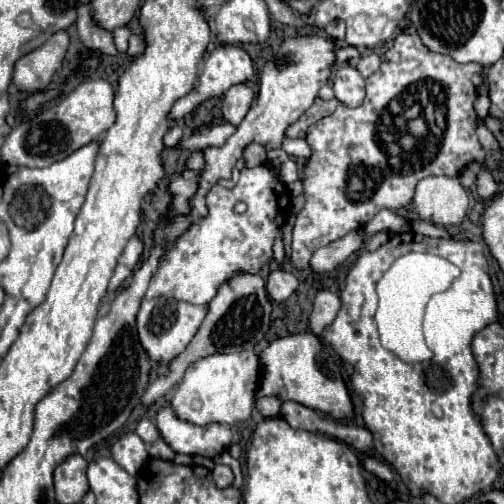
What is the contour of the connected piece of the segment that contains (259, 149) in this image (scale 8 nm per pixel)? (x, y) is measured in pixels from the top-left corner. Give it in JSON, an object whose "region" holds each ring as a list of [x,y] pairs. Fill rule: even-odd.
{"region":[[[252,143],[244,151],[244,161],[266,161],[266,149],[258,143]]]}

